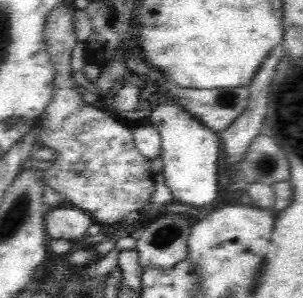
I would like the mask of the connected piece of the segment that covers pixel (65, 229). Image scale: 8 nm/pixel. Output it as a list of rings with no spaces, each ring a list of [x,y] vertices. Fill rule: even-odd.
[[[73,206],[51,208],[45,214],[45,230],[51,240],[79,240],[87,236],[91,224],[95,224],[91,214]]]

